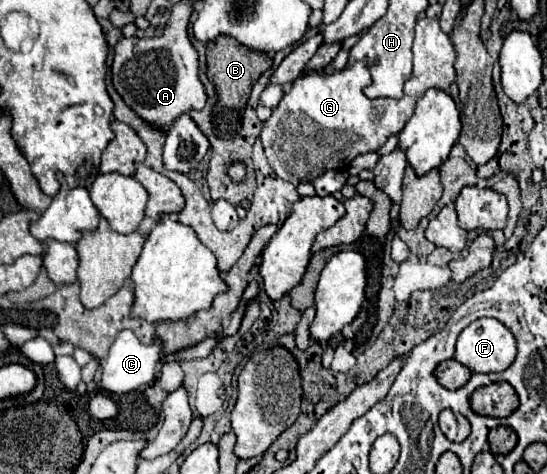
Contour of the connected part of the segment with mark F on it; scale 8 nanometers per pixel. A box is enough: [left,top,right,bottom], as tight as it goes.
[454,317,516,373]

